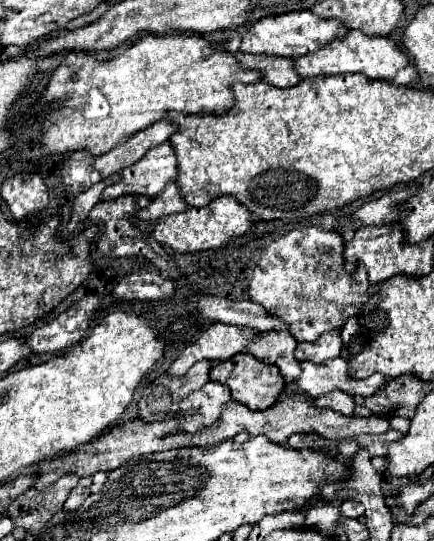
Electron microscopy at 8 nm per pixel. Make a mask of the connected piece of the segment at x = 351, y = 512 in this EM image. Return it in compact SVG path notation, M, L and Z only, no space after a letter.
M344 501L342 507L342 517L348 517L348 519L358 519L360 515L364 515L364 505L358 503L358 501Z

